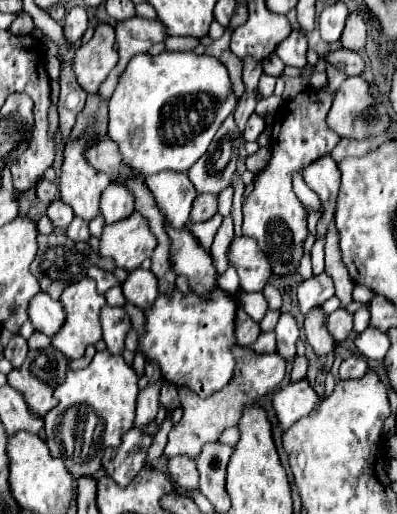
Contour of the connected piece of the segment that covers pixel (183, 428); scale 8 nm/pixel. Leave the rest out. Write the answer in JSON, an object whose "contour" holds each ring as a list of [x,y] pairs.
{"contour":[[[235,346],[233,348],[237,366],[235,366],[235,376],[231,378],[231,382],[211,394],[209,398],[199,398],[197,394],[191,394],[189,390],[181,388],[179,396],[181,396],[181,408],[183,408],[183,418],[181,422],[169,432],[169,442],[165,446],[165,456],[177,456],[177,454],[189,454],[189,458],[197,458],[197,454],[201,452],[203,444],[207,442],[215,442],[219,438],[219,434],[229,428],[229,426],[237,426],[243,408],[255,404],[263,394],[273,392],[279,382],[285,376],[285,360],[273,352],[273,354],[257,354],[251,348],[245,346]]]}

